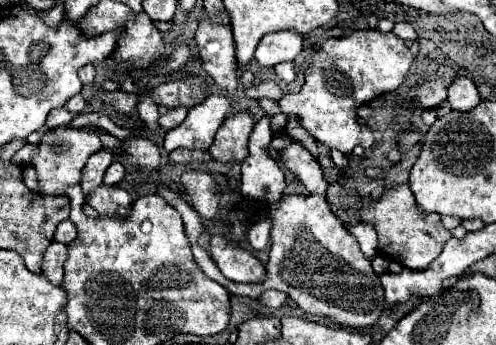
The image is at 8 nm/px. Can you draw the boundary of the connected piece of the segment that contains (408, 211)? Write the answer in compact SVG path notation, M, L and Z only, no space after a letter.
M407 184L387 188L379 200L369 204L367 208L359 210L359 222L371 224L379 236L377 254L389 260L399 260L405 268L411 270L425 270L443 250L443 244L451 238L451 232L441 224L441 216L431 212L423 214L417 208L415 196Z

